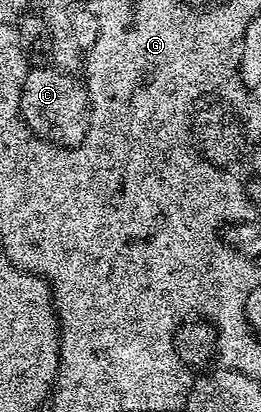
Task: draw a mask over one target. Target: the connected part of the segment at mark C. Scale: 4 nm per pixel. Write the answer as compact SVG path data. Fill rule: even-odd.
M51 64L48 66L35 66L27 69L20 82L18 95L18 112L22 119L32 128L36 136L48 140L57 146L78 146L88 136L90 127L90 91L87 90L85 81L77 73L69 70L60 70Z

